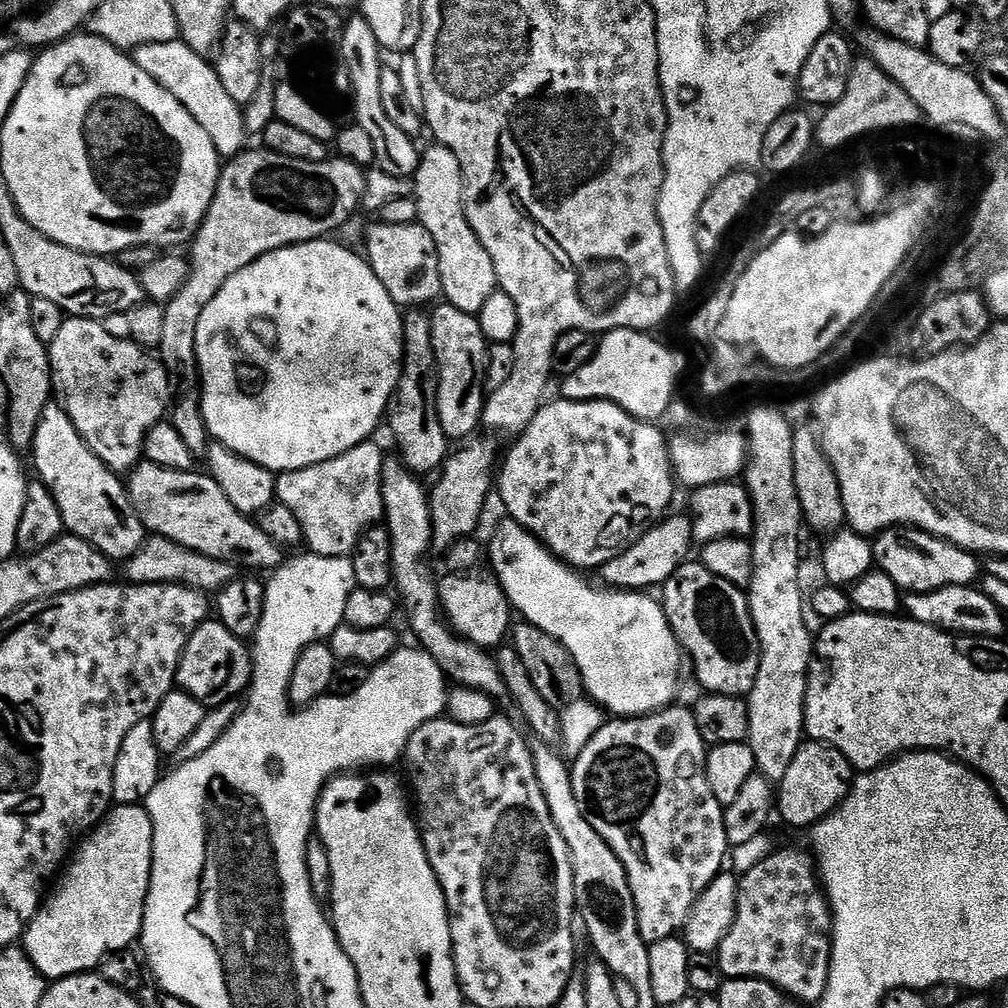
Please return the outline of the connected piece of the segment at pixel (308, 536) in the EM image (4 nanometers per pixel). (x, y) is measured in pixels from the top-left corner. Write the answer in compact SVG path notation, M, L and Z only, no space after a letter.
M365 442L354 446L350 450L346 450L346 454L338 454L338 458L330 458L321 464L314 466L306 466L302 470L290 470L282 472L276 476L276 500L281 504L290 506L290 511L297 516L299 524L302 526L302 534L304 535L304 544L307 545L315 555L318 556L347 556L351 557L352 551L356 549L356 543L362 538L362 534L368 528L375 528L384 520L384 495L382 494L382 476L384 474L384 462L386 453L373 442Z

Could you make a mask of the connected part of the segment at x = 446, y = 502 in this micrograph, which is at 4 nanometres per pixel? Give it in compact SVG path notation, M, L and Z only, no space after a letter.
M477 438L469 439L467 441L467 443L465 443L463 445L463 447L465 446L465 448L462 449L461 452L457 454L457 456L455 453L455 455L453 455L451 457L451 459L449 459L447 461L447 463L445 463L442 471L439 473L439 476L441 475L440 481L438 481L437 484L434 486L431 485L430 503L432 505L432 547L433 547L433 549L439 550L439 548L441 548L441 550L447 550L447 549L451 548L452 545L456 544L458 541L469 539L469 537L471 537L473 535L473 533L475 533L472 531L474 531L475 528L478 527L480 524L480 515L482 515L484 512L484 503L486 503L488 500L488 491L490 491L491 488L493 491L493 488L494 488L494 469L497 467L497 464L498 464L498 456L497 456L497 460L496 460L496 444L492 440L476 440L476 439Z

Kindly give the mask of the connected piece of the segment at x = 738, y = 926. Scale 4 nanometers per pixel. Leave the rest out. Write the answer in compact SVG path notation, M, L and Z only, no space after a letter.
M796 848L773 851L772 855L758 862L754 870L739 877L740 904L736 908L736 921L730 926L726 938L722 938L718 963L725 977L765 980L800 1001L801 1005L816 1006L826 990L832 961L832 910L818 879L817 865L805 852Z

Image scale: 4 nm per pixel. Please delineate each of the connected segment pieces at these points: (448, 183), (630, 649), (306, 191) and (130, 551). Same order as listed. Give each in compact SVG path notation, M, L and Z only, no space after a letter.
M429 143L429 148L423 149L420 165L414 177L414 199L420 215L419 224L430 230L430 238L434 238L434 246L438 246L438 270L442 270L442 296L447 303L466 314L476 316L486 306L486 298L498 290L494 262L490 262L490 254L486 254L486 246L478 242L478 234L466 220L464 213L464 175L458 158L445 144Z
M504 518L504 521L496 528L496 533L492 536L492 541L486 544L486 556L490 561L492 559L492 568L490 568L491 575L496 577L496 580L502 586L502 590L506 594L508 603L512 605L513 609L517 613L520 612L527 623L533 624L538 630L544 631L546 634L553 636L558 643L569 652L572 656L572 660L577 666L577 670L580 671L581 678L584 680L585 693L596 704L603 709L605 713L611 714L616 718L631 718L634 716L649 716L651 712L659 712L662 708L667 708L673 703L672 700L680 692L680 663L685 663L686 656L680 647L680 643L676 641L676 635L674 630L670 626L670 622L666 618L664 613L663 603L659 599L656 600L655 595L649 594L647 591L641 590L638 592L629 592L627 590L621 590L619 588L613 588L608 586L599 586L595 588L588 580L583 580L581 573L577 569L573 568L570 564L565 564L560 557L555 556L549 548L537 540L533 532L527 532L517 520L511 518Z
M245 150L238 156L231 157L221 167L220 177L218 178L218 186L214 190L214 198L210 202L210 210L206 210L206 218L202 222L200 229L196 231L196 235L190 241L190 249L192 248L192 256L190 255L190 263L188 266L188 277L182 286L182 290L178 290L178 294L174 294L174 298L170 298L164 305L164 313L166 319L162 322L162 342L158 349L158 359L161 364L168 370L168 375L180 380L185 384L188 390L195 389L198 384L198 321L202 319L202 314L206 311L206 306L210 306L214 294L218 294L218 290L222 290L222 286L226 286L226 282L230 282L230 278L234 278L234 274L238 274L238 270L242 270L246 266L250 266L250 262L254 262L259 256L265 256L267 252L273 252L279 248L288 248L291 244L302 246L311 240L323 240L333 235L335 228L340 228L356 210L361 207L361 200L364 196L365 187L365 169L359 168L354 162L343 158L329 158L322 162L306 162L302 158L286 158L277 152L267 150L259 150L260 152L251 152Z
M52 404L43 412L31 449L37 475L54 494L65 529L90 542L113 562L133 557L148 537L147 528L138 518L121 477L90 450L63 407Z

